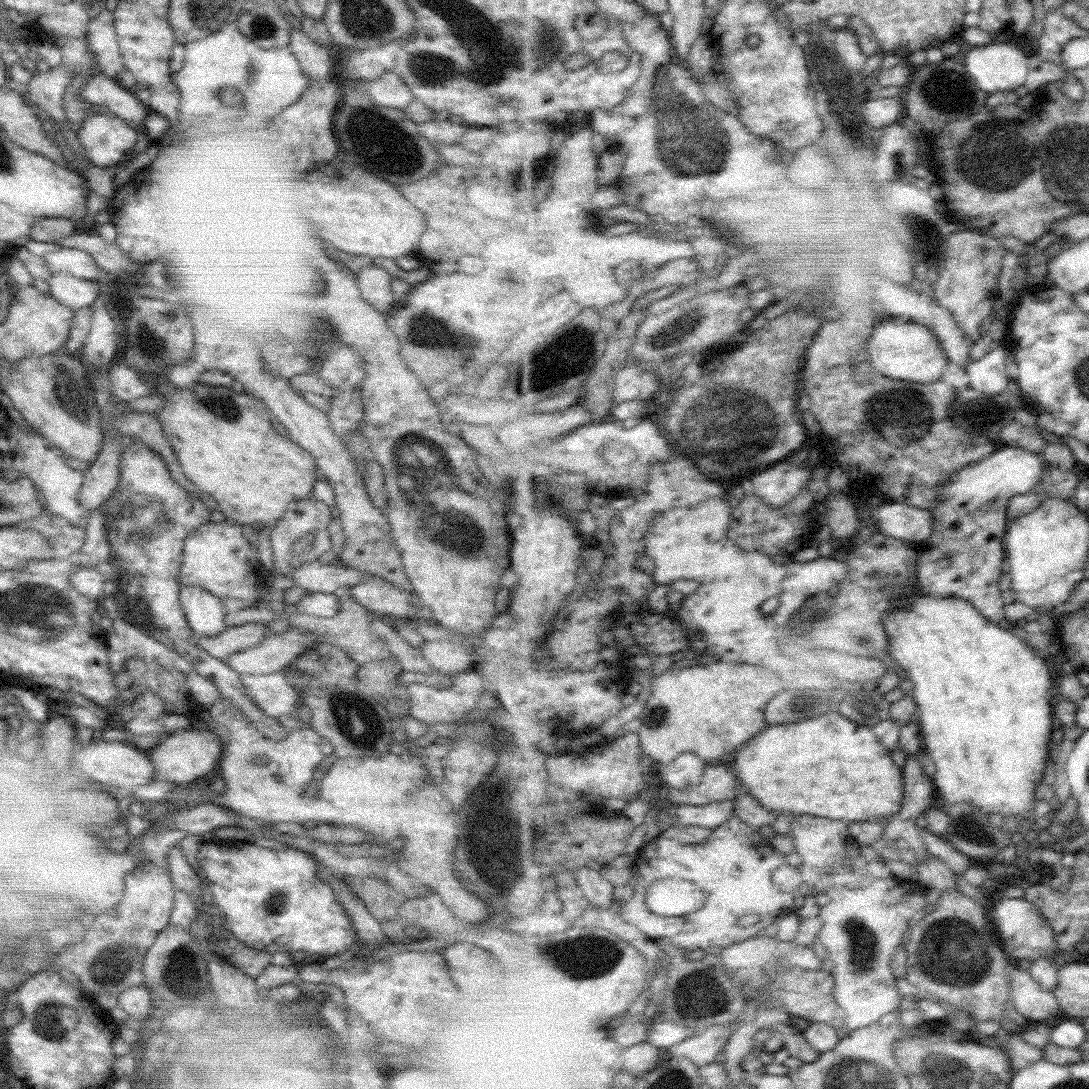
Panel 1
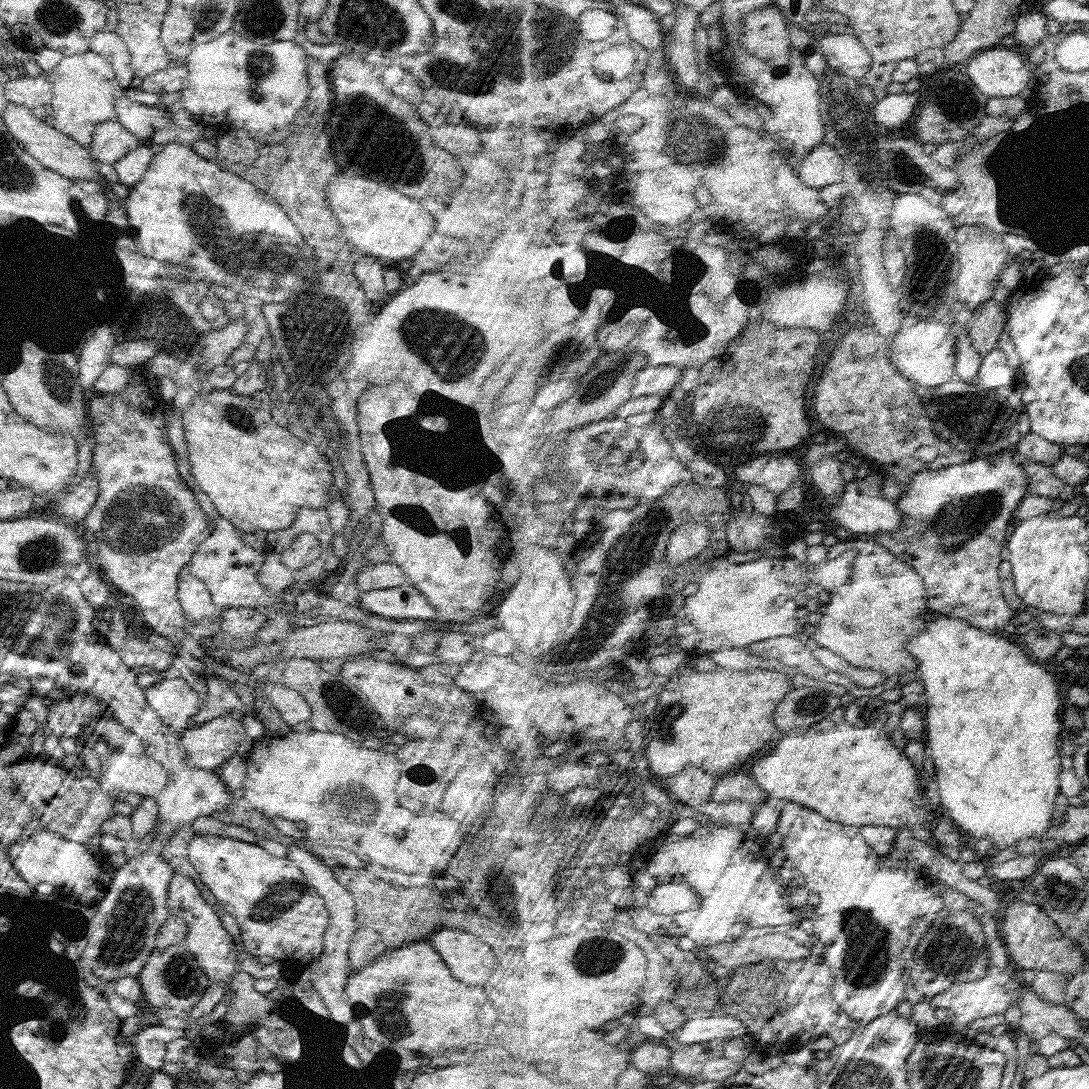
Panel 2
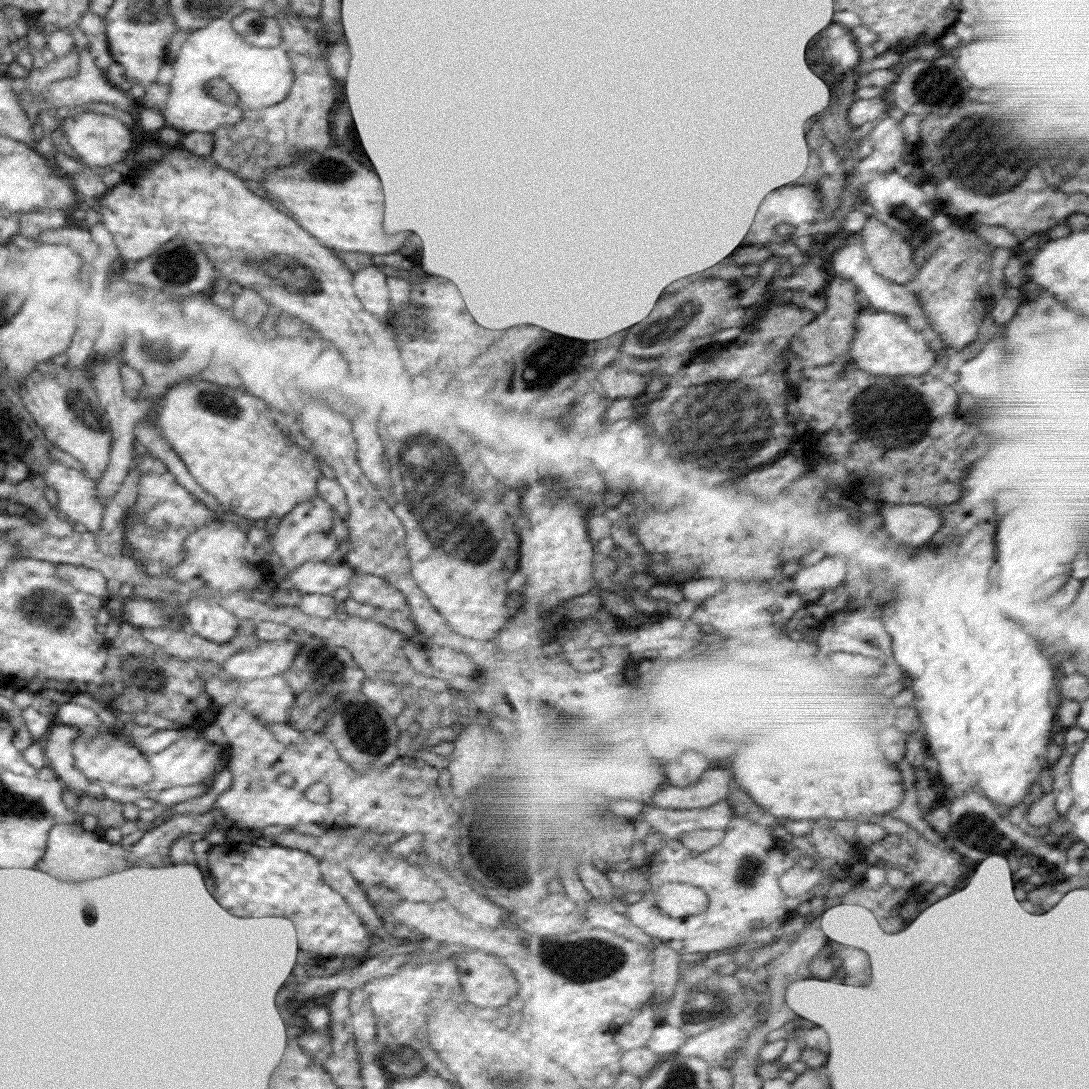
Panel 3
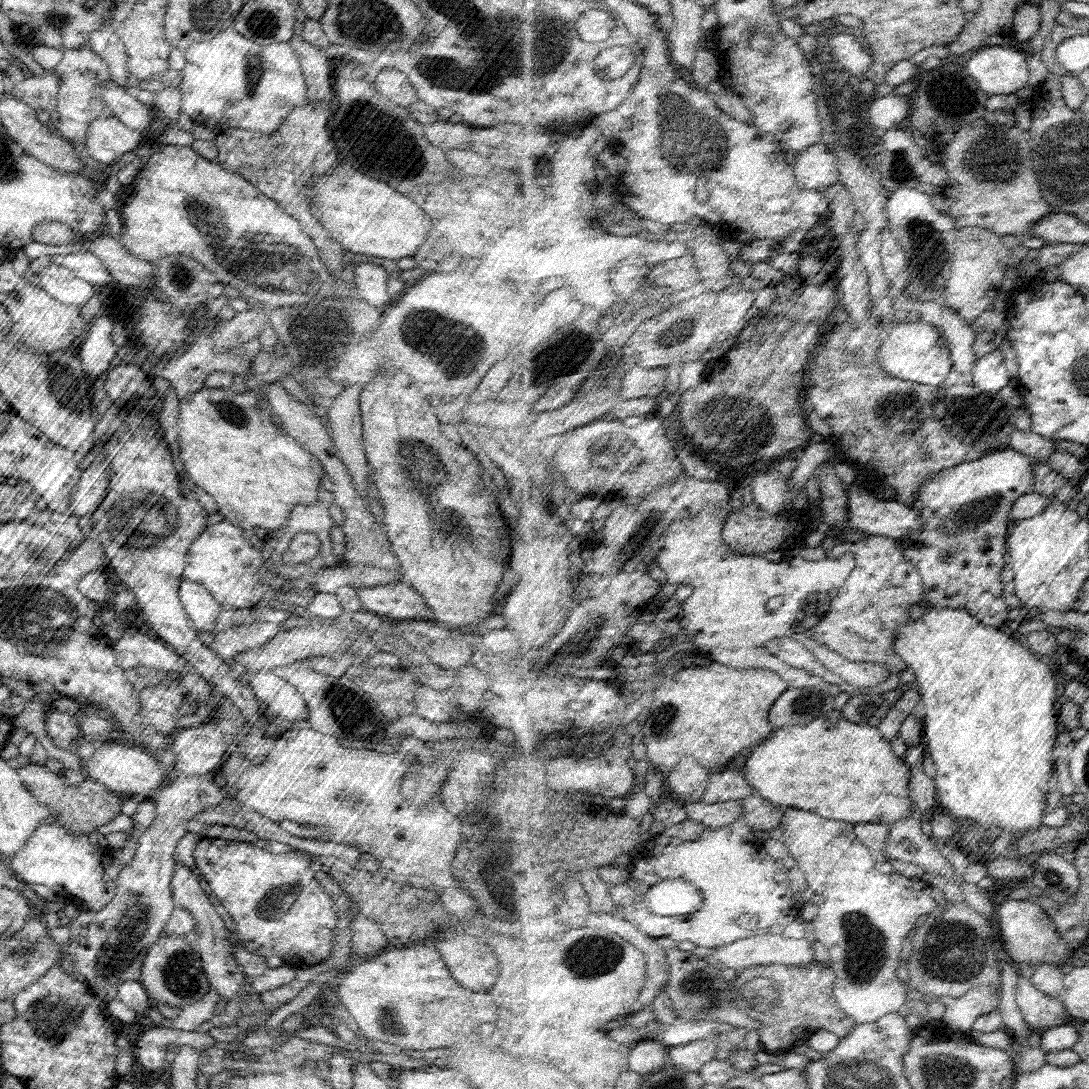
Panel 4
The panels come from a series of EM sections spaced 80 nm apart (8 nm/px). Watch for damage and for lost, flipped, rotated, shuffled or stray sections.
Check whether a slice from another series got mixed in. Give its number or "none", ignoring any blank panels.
none

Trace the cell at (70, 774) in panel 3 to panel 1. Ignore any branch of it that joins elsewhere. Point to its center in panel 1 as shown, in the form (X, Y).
(57, 735)

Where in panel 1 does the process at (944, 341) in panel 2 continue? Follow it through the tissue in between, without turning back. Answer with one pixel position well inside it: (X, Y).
(902, 350)

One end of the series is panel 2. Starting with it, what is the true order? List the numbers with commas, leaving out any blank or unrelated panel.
2, 4, 1, 3

